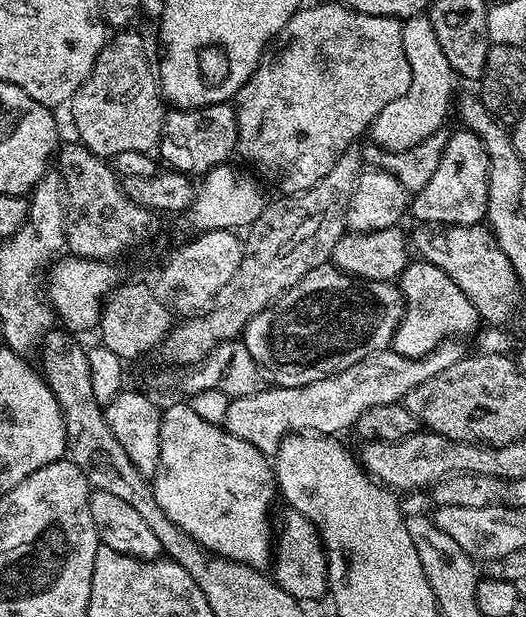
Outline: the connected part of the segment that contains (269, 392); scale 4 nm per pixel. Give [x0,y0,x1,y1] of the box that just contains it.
[223,343,462,454]

